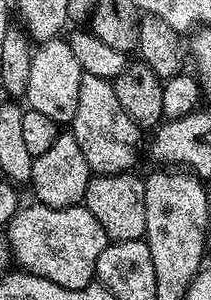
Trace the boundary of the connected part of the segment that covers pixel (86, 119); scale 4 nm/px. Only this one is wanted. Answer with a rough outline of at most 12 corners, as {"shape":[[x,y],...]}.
{"shape":[[86,73],[69,133],[94,174],[130,171],[141,128]]}

